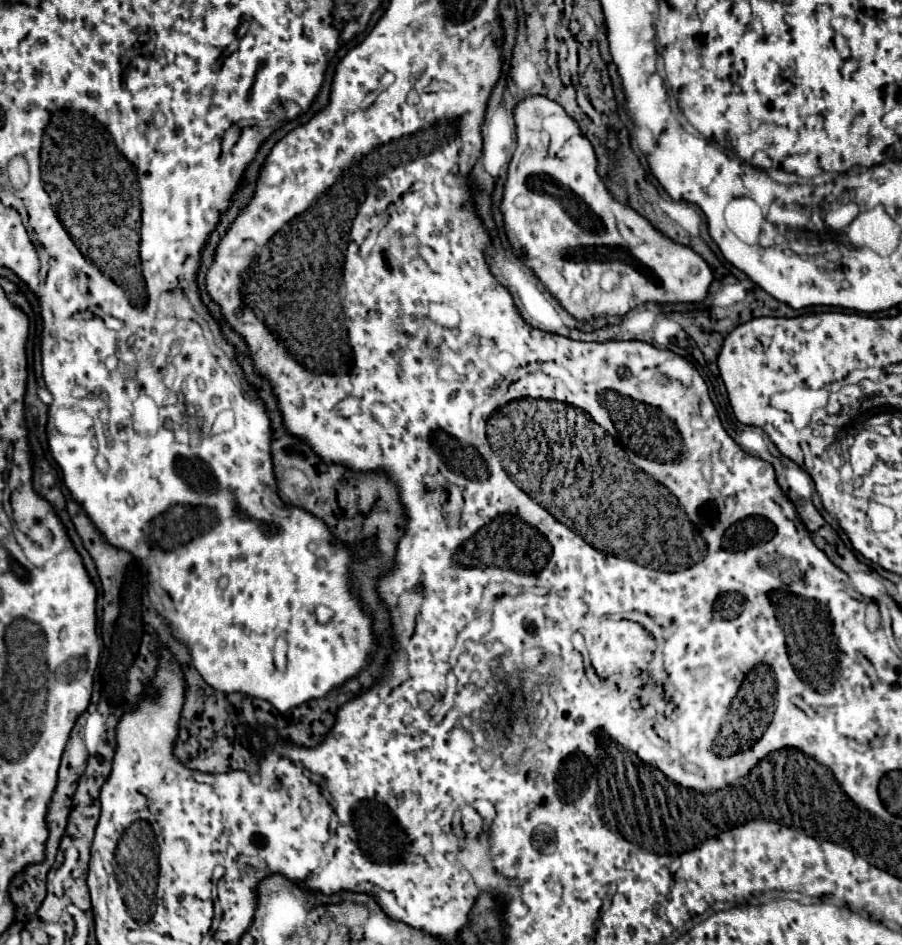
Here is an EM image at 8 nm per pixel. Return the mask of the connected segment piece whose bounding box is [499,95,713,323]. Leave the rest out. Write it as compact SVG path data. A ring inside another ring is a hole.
M533 95L517 103L513 117L517 127L517 149L509 163L503 201L499 207L503 213L505 233L513 255L523 257L523 263L573 319L589 323L597 317L625 315L631 307L643 303L699 303L707 297L709 285L713 283L711 267L691 247L671 241L631 207L617 203L609 195L605 183L597 175L597 159L591 143L559 103L543 95ZM519 197L529 199L525 201L529 203L527 211L519 211ZM619 223L631 229L635 235L635 245L623 239ZM605 269L617 269L621 273L621 285L611 293L603 293L599 289L599 275Z

